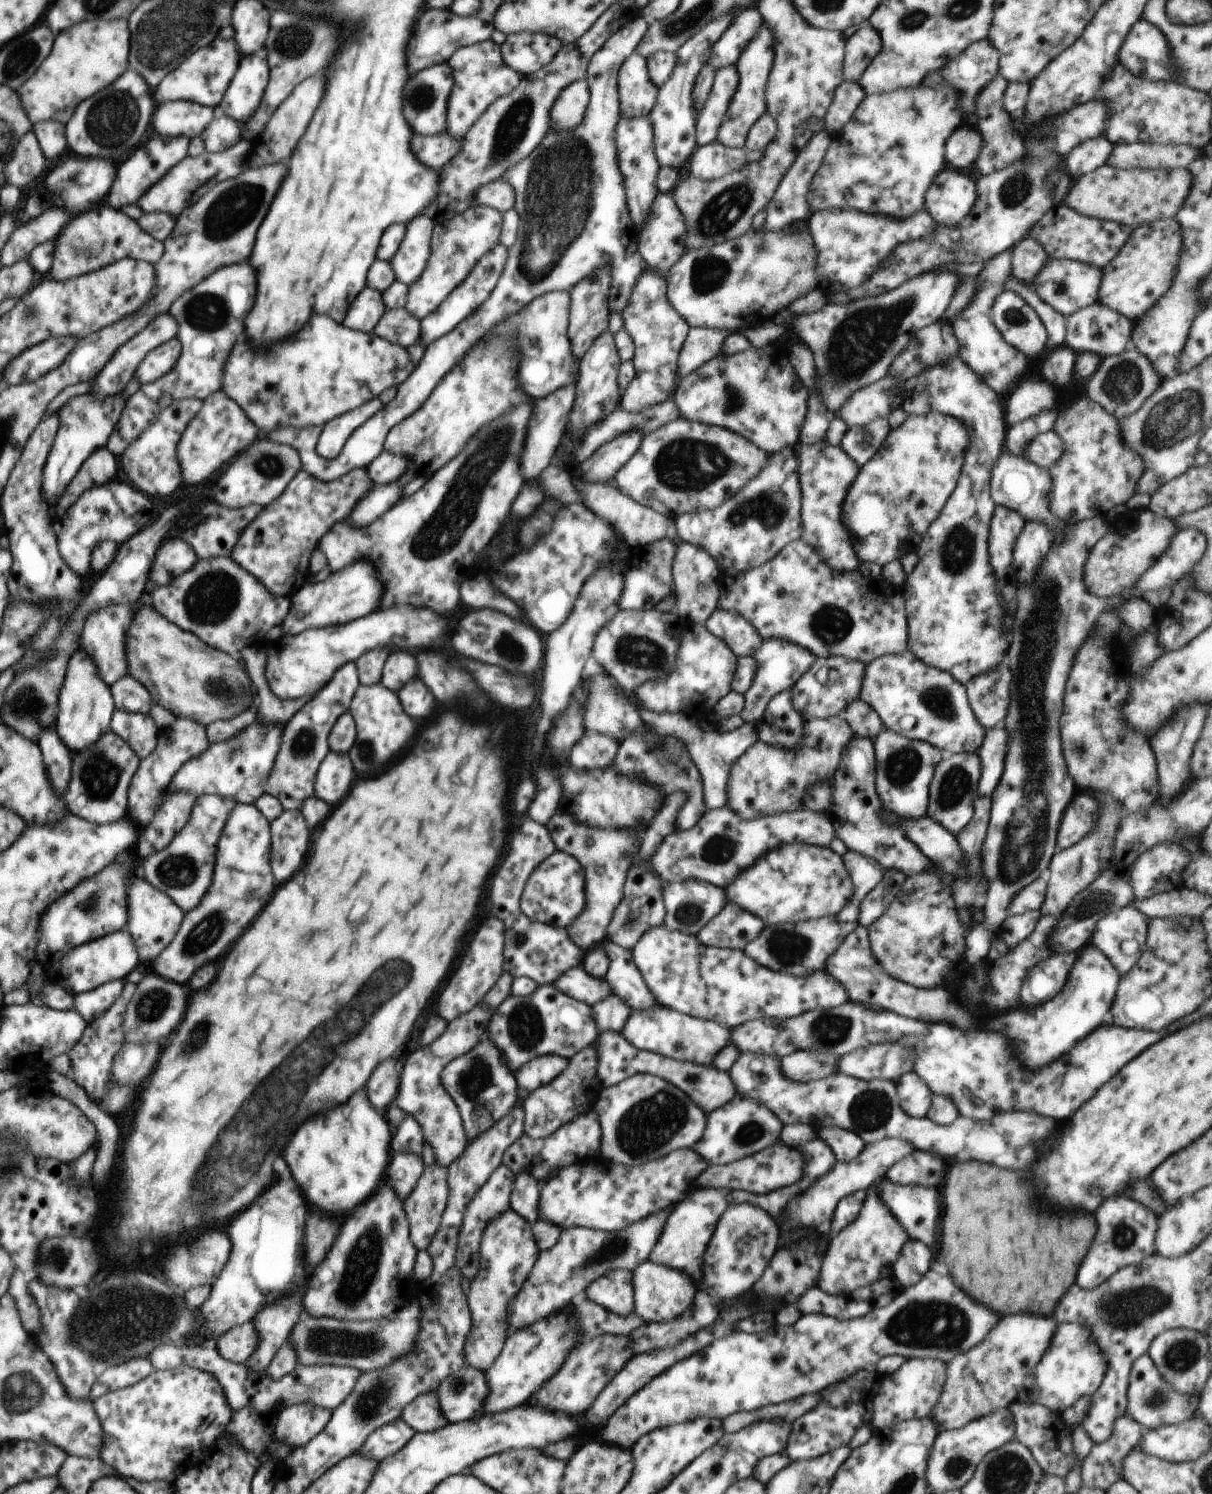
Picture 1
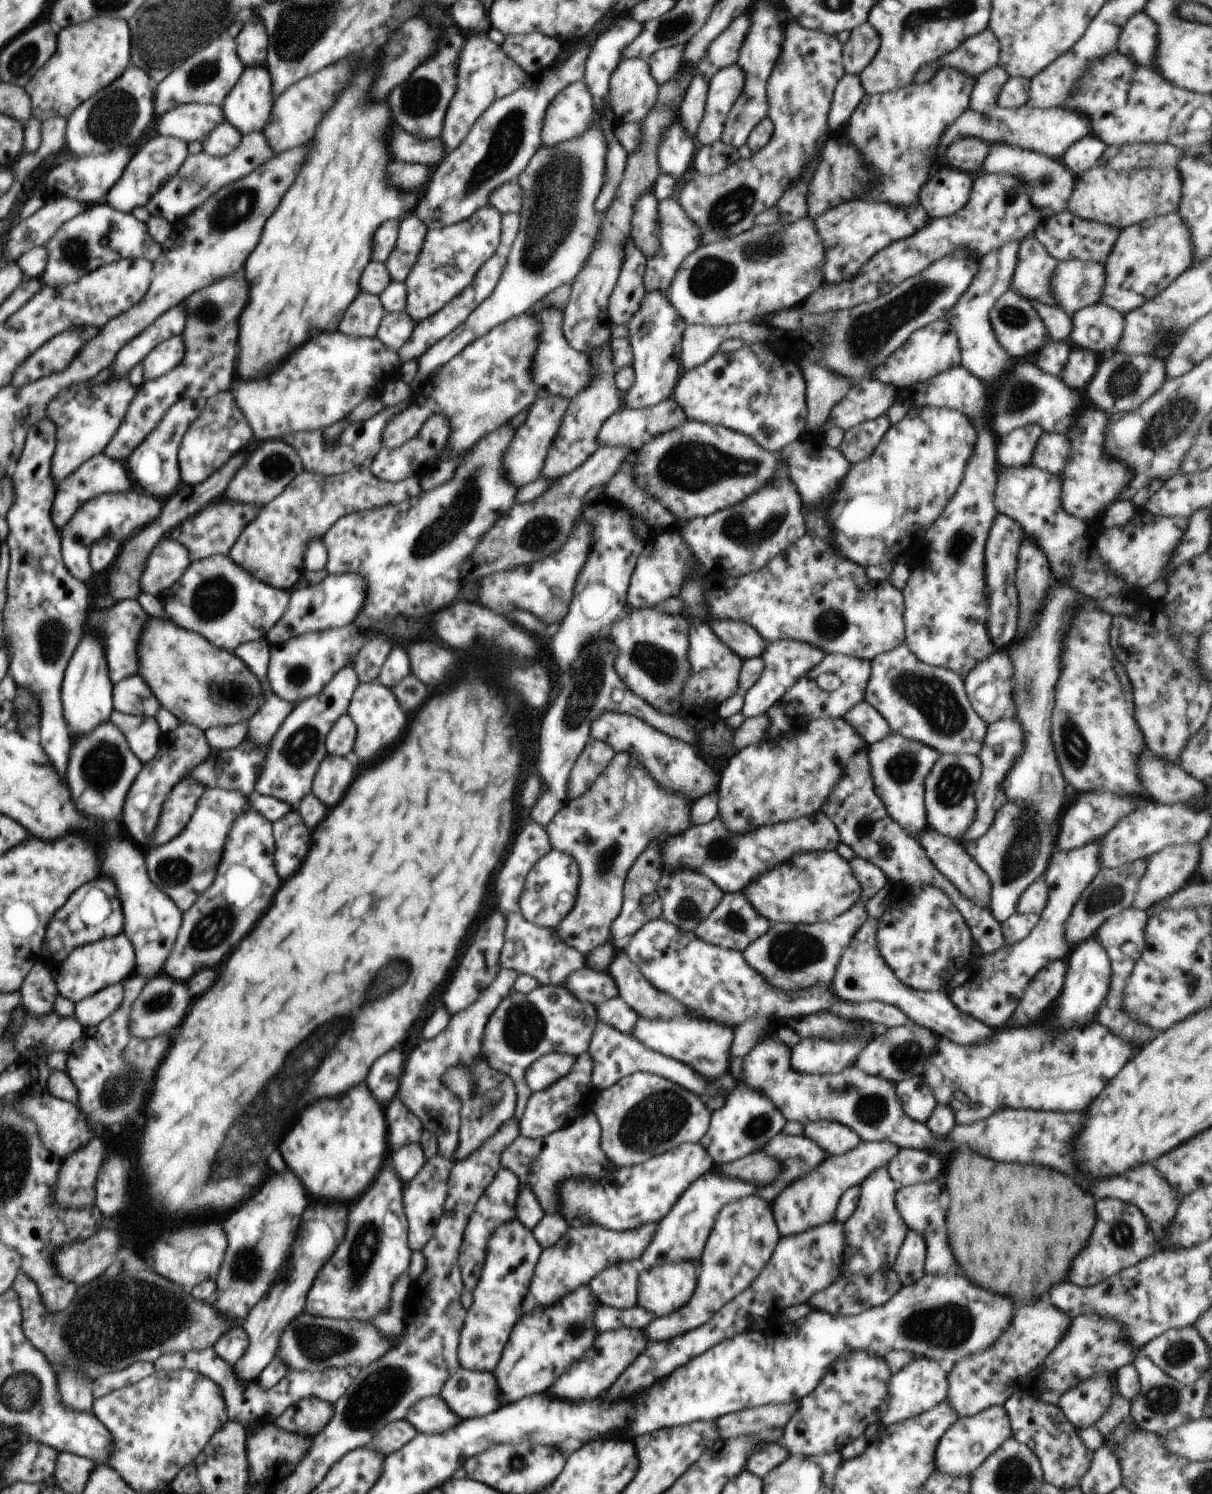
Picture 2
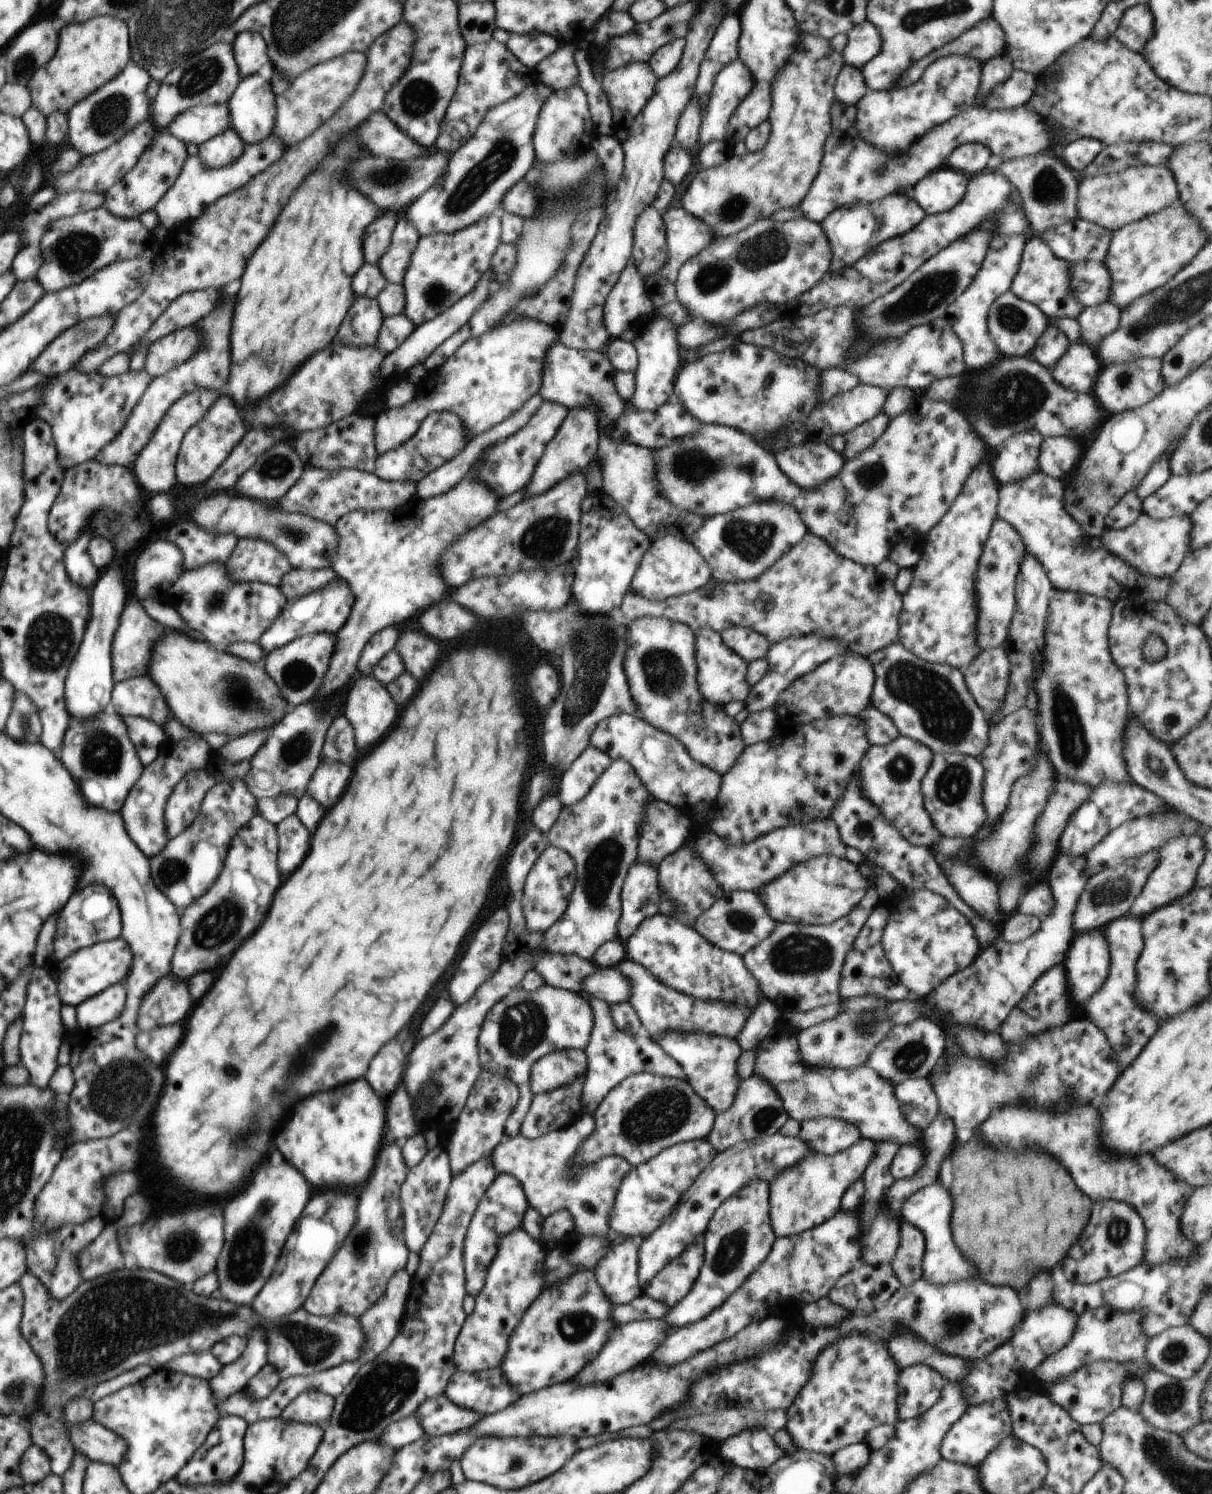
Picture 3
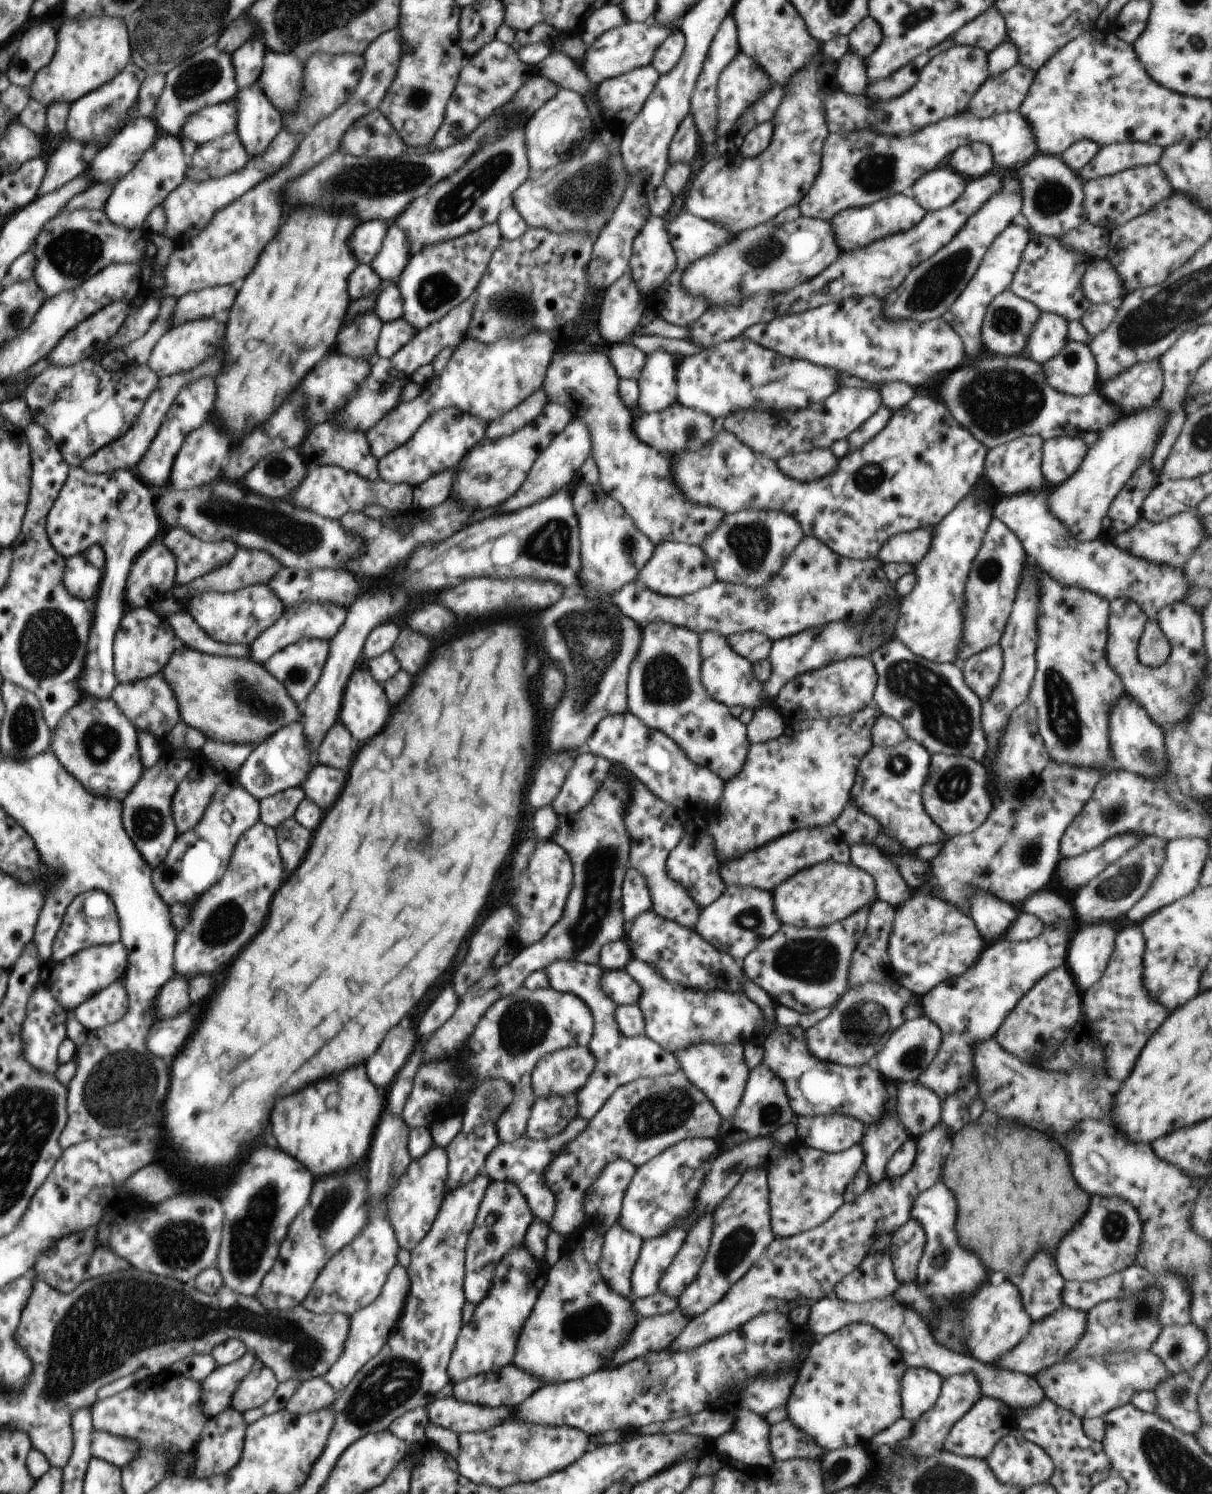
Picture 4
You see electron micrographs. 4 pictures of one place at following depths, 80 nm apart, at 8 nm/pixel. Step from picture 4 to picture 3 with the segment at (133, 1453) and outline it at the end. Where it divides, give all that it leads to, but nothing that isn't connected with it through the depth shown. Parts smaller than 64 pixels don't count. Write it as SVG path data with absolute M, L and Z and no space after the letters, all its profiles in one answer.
M93 1418L79 1425L70 1425L69 1428L73 1447L82 1451L90 1461L114 1466L123 1461L127 1452L127 1442Z

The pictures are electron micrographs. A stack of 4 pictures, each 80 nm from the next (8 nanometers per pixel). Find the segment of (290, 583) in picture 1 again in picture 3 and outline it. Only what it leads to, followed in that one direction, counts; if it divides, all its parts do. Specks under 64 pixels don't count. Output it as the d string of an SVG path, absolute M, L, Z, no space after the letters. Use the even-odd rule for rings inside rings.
M304 466L302 476L278 501L276 506L287 513L310 515L312 518L335 525L337 520L352 511L382 509L393 510L416 498L417 483L410 481L385 481L376 473L358 469L328 470L316 466ZM240 539L225 562L228 578L237 583L260 581L279 586L284 575L294 569L275 546L262 539Z

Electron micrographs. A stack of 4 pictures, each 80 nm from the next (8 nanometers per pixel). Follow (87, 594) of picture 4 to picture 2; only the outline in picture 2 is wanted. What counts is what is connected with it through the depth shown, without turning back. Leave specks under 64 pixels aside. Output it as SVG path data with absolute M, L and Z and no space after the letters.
M132 492L103 494L100 498L90 499L71 518L71 522L58 530L61 536L61 553L69 573L82 582L88 582L92 572L90 564L90 547L92 542L108 536L114 540L126 540L134 536L136 528L142 528L150 520L156 520L162 512L162 502L150 496L142 496Z

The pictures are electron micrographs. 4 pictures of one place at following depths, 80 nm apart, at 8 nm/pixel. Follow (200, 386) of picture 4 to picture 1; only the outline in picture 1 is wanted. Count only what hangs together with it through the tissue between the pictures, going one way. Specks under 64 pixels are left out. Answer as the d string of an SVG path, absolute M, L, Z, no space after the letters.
M200 399L172 401L118 458L123 478L135 489L148 496L170 496L183 482L181 466L177 458L177 446L184 429L202 408Z

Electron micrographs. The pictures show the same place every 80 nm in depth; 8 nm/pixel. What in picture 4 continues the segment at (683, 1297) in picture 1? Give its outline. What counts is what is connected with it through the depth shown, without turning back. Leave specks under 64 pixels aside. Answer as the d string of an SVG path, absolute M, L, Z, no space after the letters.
M713 1212L704 1213L689 1226L684 1244L676 1253L672 1264L659 1279L659 1291L678 1298L697 1277L709 1251L713 1233Z

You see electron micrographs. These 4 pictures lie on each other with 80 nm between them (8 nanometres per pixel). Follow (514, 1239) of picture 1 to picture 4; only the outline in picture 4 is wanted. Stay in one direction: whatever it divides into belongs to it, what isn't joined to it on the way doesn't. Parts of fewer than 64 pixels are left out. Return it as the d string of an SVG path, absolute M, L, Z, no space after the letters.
M524 1245L501 1259L486 1298L475 1306L471 1320L461 1328L455 1342L447 1366L452 1384L513 1363L520 1333L544 1288L549 1268L544 1262L539 1263Z

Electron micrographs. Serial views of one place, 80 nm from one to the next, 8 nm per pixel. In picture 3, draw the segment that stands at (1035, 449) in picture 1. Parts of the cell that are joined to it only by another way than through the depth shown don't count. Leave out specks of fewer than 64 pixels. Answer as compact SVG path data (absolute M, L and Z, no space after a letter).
M1066 435L1048 437L1041 442L1038 455L1039 470L1049 477L1066 481L1082 456L1082 448Z

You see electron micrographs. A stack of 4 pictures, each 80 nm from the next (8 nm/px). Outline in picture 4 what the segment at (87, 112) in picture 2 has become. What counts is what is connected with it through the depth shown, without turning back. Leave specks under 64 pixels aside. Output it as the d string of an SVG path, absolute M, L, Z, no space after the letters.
M130 62L113 79L70 104L66 127L70 138L81 143L91 142L97 145L104 143L106 146L130 120L129 110L137 103L140 85L147 75L138 65Z

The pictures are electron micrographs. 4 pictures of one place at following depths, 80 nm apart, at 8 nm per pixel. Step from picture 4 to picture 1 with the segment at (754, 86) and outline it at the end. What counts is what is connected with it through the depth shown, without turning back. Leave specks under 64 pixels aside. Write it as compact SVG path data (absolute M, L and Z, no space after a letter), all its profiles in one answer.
M736 66L716 70L711 91L695 122L695 137L698 144L707 145L717 140L718 129L738 85L739 72Z

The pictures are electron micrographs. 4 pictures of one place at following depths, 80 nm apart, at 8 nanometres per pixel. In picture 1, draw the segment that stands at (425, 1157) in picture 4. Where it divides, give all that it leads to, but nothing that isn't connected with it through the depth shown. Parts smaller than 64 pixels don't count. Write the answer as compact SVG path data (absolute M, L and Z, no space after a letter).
M436 1162L430 1165L424 1165L421 1177L416 1181L409 1197L403 1202L403 1209L409 1224L410 1242L412 1242L418 1252L426 1251L426 1247L434 1238L434 1235L440 1226L442 1213L448 1202L448 1171L449 1167L439 1165Z

